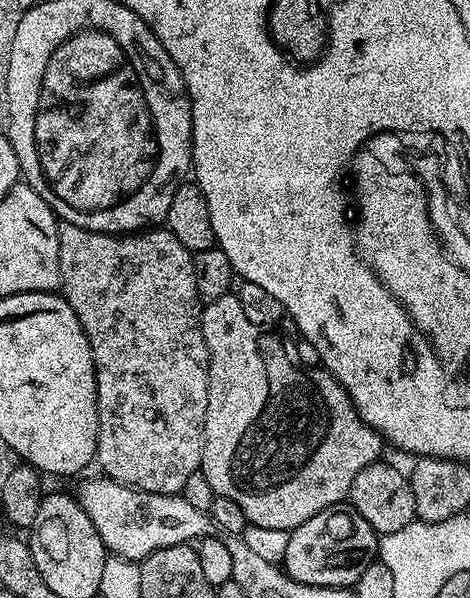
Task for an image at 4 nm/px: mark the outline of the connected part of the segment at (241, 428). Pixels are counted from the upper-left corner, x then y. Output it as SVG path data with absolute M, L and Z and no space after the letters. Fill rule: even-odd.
M230 292L219 296L219 300L206 302L201 311L201 331L209 353L209 391L207 392L207 416L205 417L205 443L201 453L199 473L207 476L207 484L211 484L214 495L227 496L227 500L235 500L235 504L243 508L243 516L248 525L290 531L327 508L342 505L349 497L349 489L355 476L359 476L363 468L367 468L382 457L383 439L376 430L372 430L361 419L351 396L342 388L339 380L335 380L333 374L317 364L304 366L300 356L279 335L272 334L269 330L260 330L249 319L244 304L235 295L236 293Z

